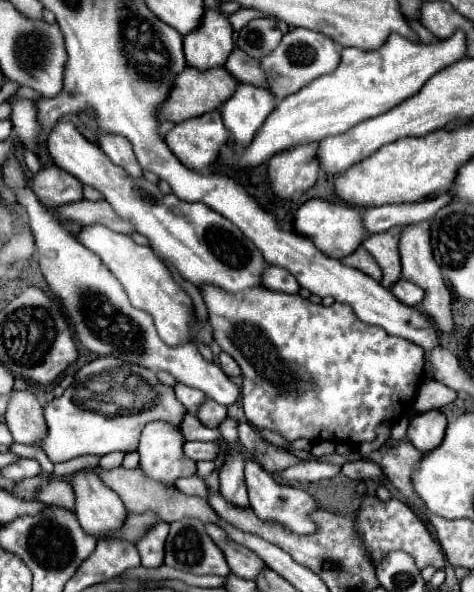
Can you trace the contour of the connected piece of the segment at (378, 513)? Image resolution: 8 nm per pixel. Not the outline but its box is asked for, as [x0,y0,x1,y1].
[356,494,446,570]

